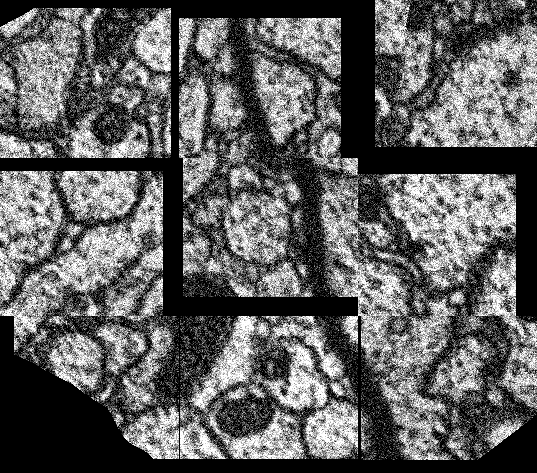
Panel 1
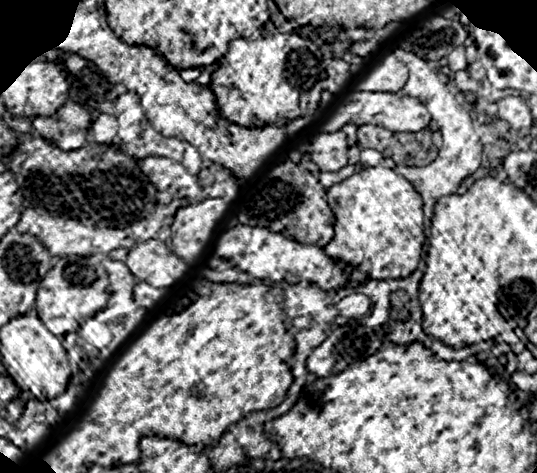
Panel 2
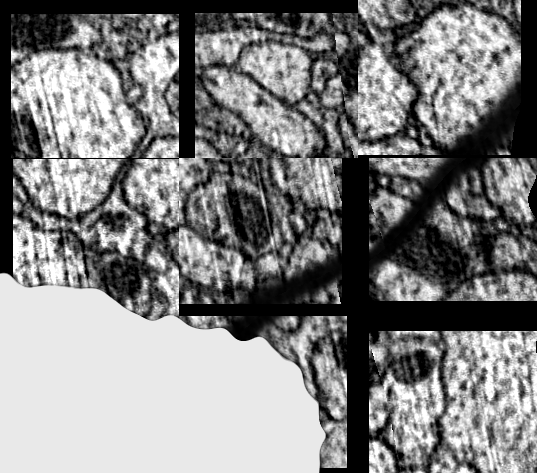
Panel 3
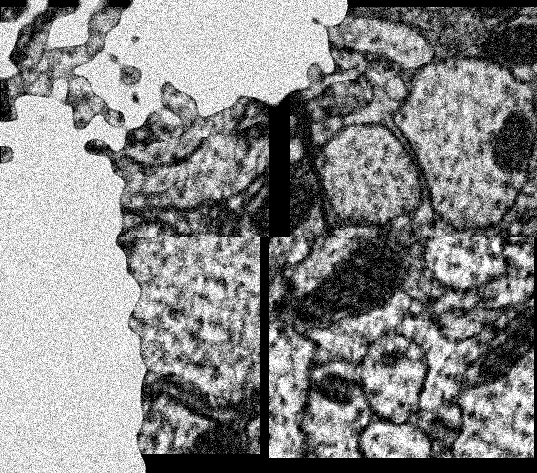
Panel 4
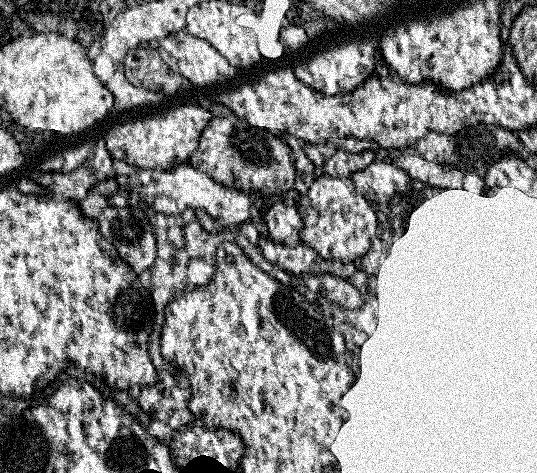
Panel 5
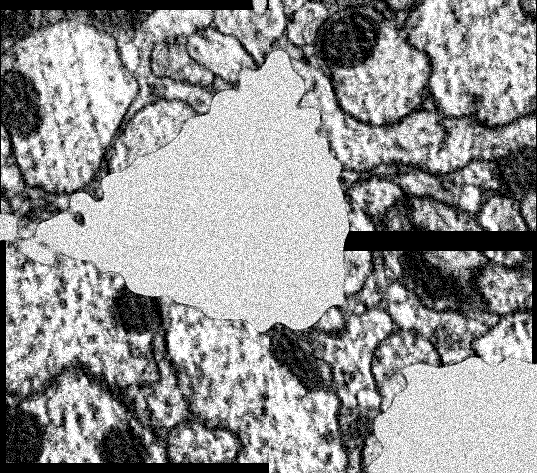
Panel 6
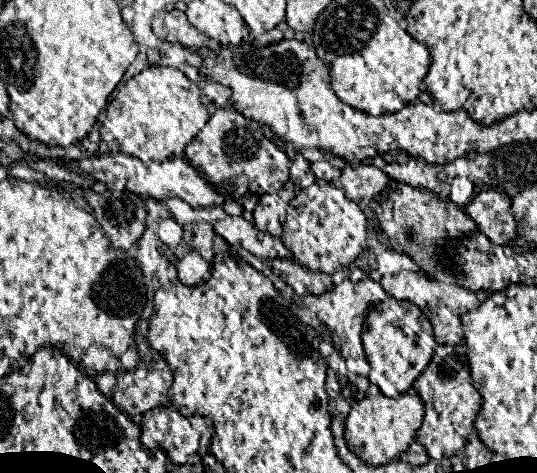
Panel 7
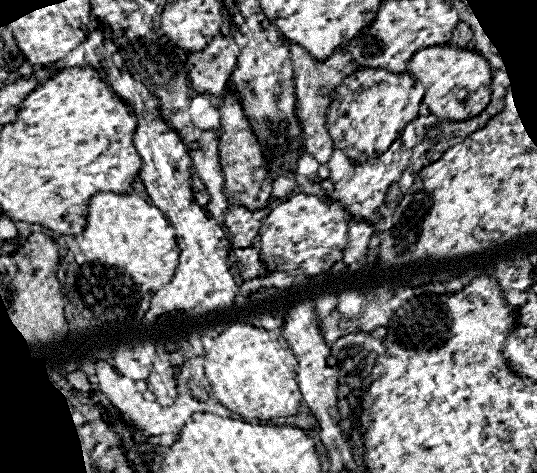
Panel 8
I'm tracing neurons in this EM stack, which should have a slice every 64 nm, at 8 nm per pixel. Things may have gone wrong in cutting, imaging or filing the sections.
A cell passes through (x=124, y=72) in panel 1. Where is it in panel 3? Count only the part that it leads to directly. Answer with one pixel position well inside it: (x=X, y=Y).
(x=323, y=68)

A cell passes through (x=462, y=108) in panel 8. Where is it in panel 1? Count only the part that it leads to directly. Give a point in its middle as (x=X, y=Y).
(x=338, y=432)

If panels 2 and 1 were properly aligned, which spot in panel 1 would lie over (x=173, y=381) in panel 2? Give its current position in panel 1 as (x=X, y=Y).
(x=379, y=347)

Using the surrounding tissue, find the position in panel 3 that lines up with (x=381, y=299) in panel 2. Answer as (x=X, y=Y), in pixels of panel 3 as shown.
(x=135, y=232)

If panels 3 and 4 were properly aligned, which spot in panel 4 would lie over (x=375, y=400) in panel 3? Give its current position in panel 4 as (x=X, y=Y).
(x=381, y=384)

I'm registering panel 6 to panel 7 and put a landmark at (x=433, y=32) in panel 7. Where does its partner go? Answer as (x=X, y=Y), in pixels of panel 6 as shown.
(x=431, y=39)

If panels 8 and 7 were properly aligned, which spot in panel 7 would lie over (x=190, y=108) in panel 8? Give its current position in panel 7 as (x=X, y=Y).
(x=465, y=176)

